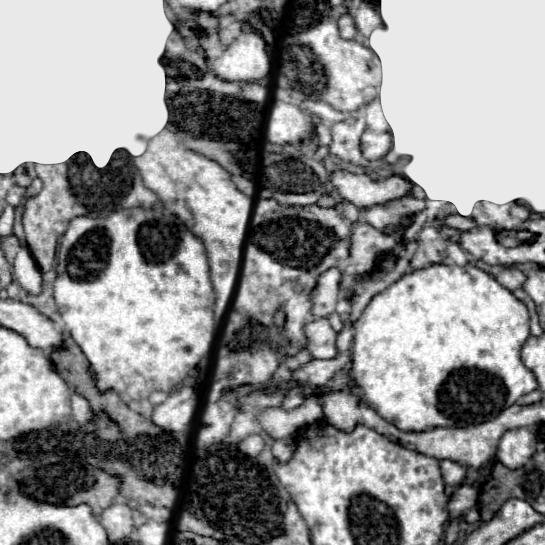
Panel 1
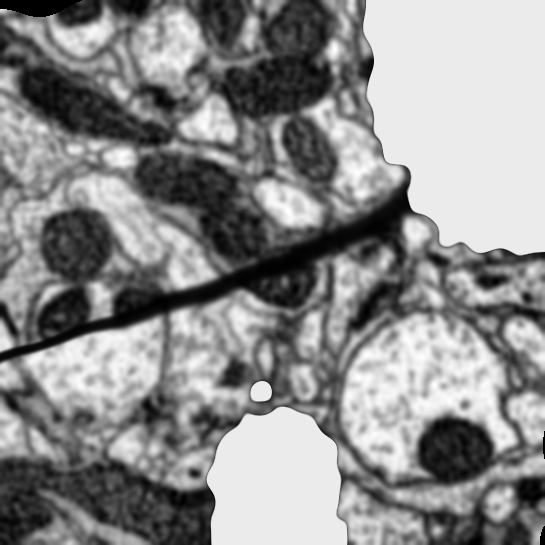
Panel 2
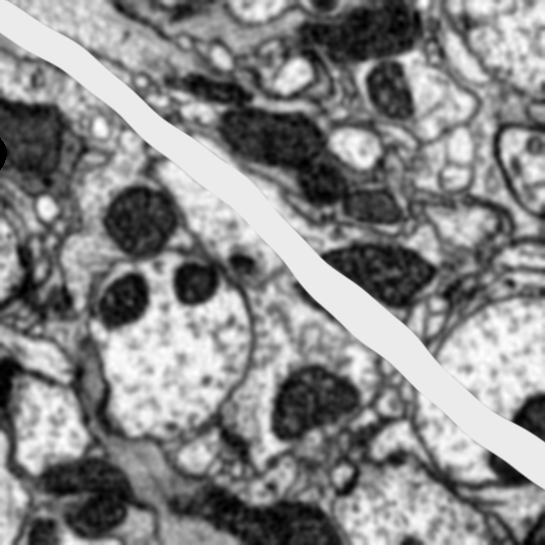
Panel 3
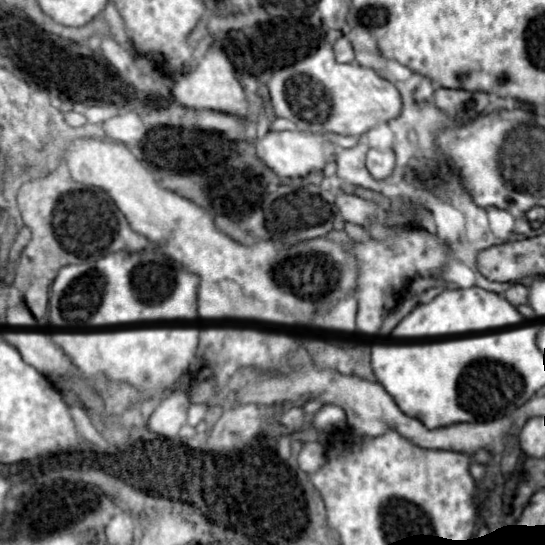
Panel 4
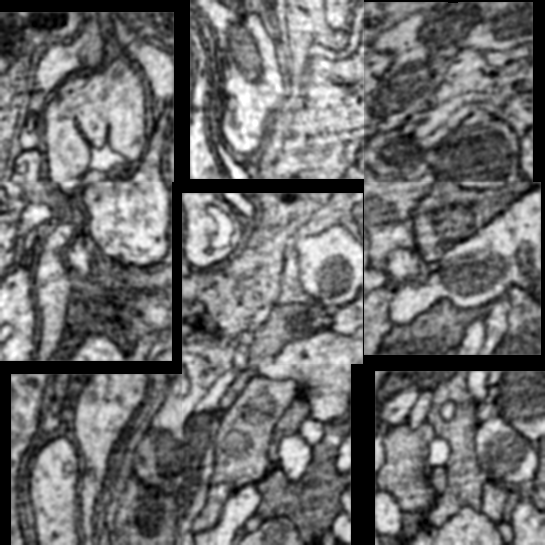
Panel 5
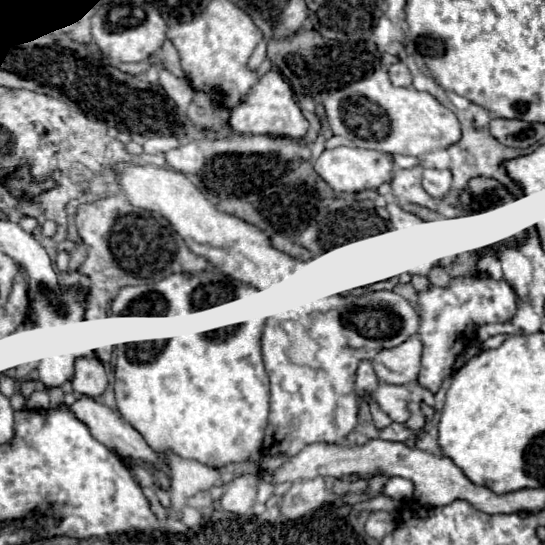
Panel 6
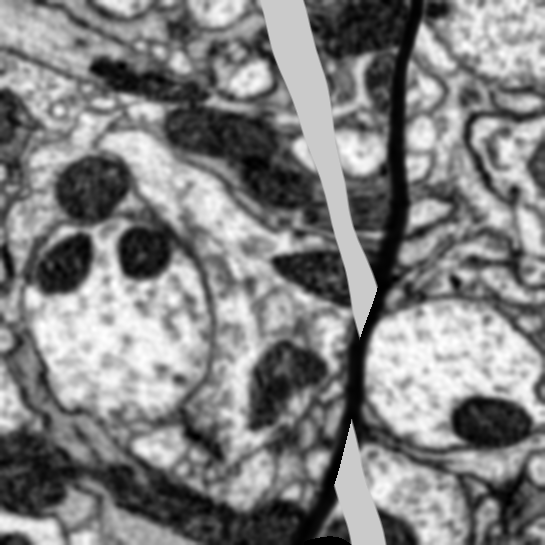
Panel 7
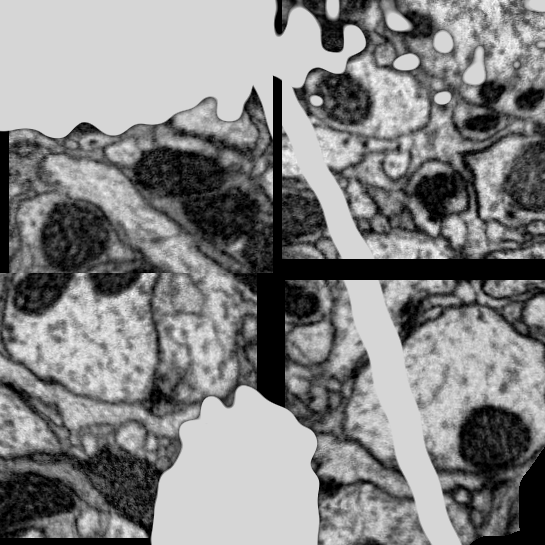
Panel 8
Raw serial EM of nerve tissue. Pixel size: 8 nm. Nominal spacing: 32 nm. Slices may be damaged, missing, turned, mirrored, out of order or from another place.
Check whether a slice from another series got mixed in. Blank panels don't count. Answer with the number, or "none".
5

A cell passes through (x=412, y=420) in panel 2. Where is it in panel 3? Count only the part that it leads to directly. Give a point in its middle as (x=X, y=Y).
(x=521, y=368)

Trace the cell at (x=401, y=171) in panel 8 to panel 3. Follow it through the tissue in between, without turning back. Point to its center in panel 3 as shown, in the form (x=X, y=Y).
(x=454, y=178)

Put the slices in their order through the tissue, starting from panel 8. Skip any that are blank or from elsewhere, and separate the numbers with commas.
8, 6, 4, 2, 1, 7, 3

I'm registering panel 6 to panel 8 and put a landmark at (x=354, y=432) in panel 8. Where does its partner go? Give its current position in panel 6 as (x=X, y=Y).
(x=449, y=451)

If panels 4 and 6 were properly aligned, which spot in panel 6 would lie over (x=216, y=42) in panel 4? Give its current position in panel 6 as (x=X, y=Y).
(x=272, y=68)

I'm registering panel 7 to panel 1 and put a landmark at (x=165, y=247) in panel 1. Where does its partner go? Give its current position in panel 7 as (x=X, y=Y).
(x=154, y=257)

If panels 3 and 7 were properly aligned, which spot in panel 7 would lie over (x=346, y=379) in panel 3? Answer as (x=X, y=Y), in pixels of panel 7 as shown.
(x=314, y=349)

